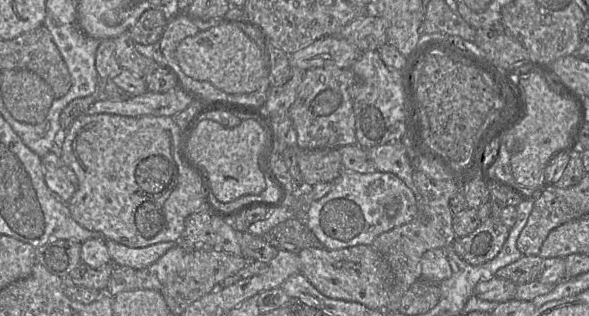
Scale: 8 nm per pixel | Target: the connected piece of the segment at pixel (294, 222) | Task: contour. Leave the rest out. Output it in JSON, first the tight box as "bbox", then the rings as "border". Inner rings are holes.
{"bbox":[262,217,324,253],"border":[[[296,217],[277,224],[262,238],[278,251],[298,253],[306,248],[324,248],[305,222]]]}

